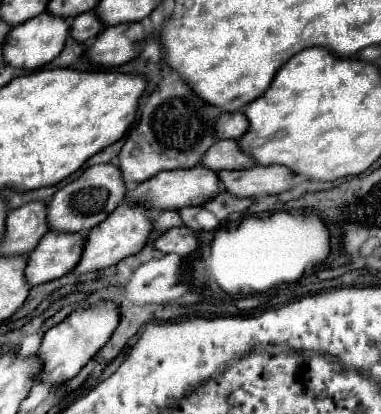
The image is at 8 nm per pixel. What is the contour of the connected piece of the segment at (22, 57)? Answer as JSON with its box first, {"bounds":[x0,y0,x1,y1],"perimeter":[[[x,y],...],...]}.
{"bounds":[4,12,70,70],"perimeter":[[[48,12],[38,14],[36,18],[20,24],[20,26],[14,26],[4,42],[6,62],[16,66],[16,68],[24,68],[24,70],[42,68],[44,64],[54,60],[64,50],[64,44],[68,40],[68,28],[70,28],[68,20],[64,20],[60,16],[50,16]]]}

